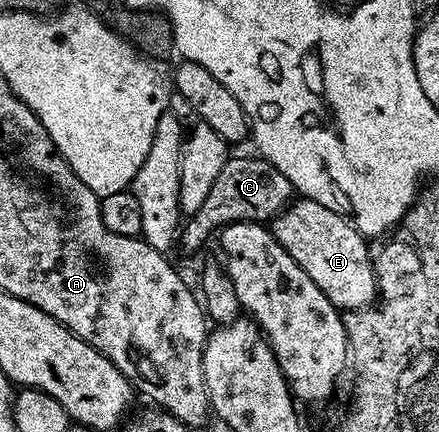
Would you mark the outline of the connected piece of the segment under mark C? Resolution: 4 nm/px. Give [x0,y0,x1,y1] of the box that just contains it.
[178,155,295,251]

